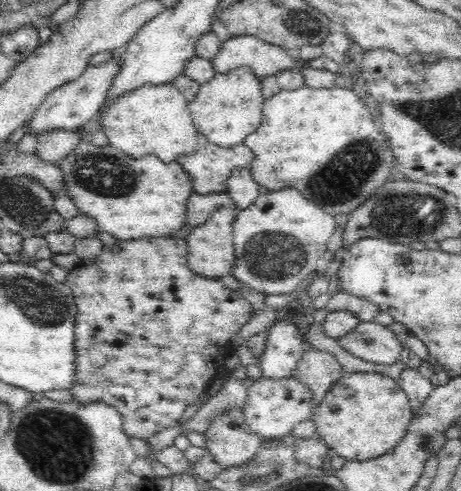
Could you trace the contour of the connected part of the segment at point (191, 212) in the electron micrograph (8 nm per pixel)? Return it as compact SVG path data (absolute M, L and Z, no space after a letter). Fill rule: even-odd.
M226 191L205 195L194 192L187 201L187 228L191 231L198 226L204 225L205 221L208 221L210 216L221 207L239 211Z

